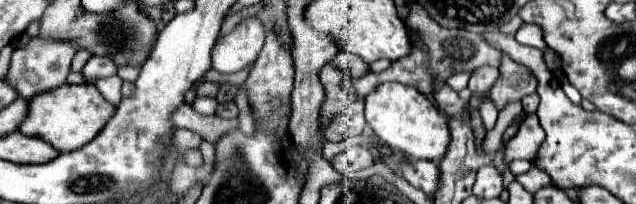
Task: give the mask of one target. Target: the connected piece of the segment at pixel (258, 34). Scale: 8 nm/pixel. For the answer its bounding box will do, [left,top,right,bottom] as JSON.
[213,18,267,74]

